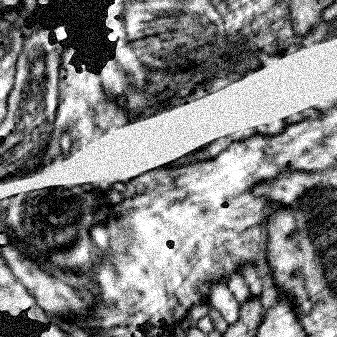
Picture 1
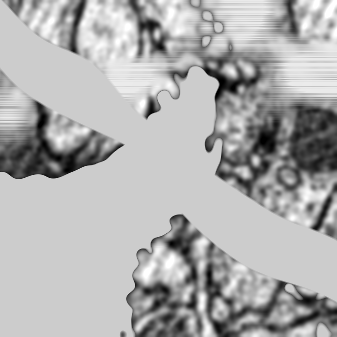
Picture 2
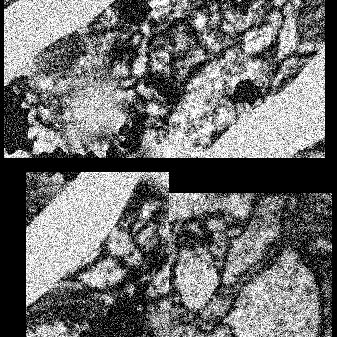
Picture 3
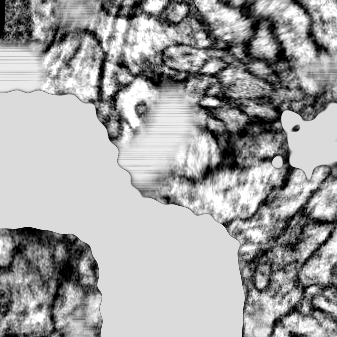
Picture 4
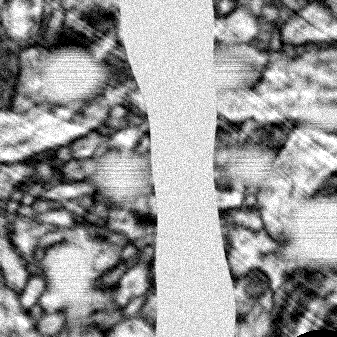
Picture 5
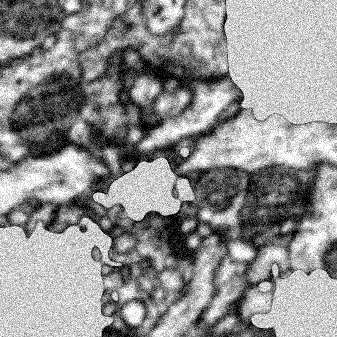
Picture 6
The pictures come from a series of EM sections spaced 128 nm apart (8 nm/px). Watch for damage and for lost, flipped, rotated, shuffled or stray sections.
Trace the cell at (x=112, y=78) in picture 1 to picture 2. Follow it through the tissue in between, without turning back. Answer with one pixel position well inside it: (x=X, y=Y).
(x=220, y=311)

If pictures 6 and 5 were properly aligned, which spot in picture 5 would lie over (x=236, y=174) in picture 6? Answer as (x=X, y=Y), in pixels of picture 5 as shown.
(x=224, y=130)

